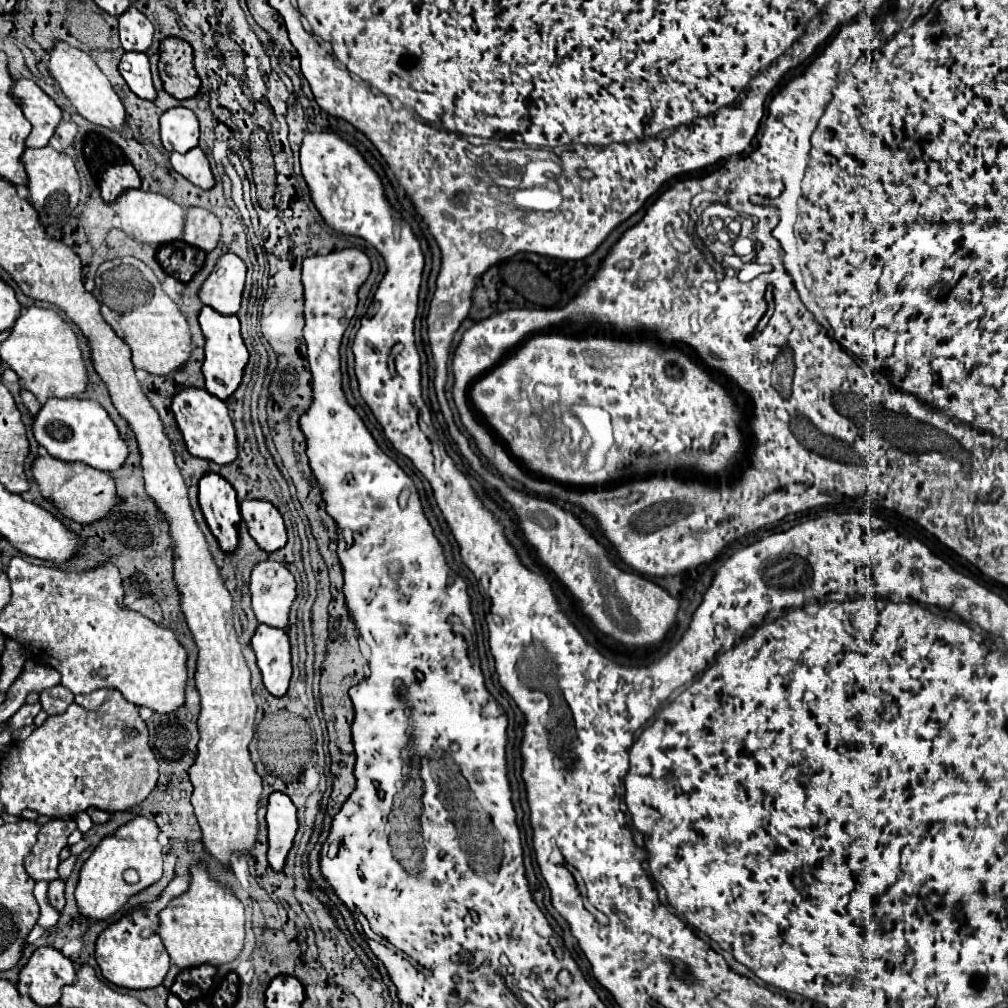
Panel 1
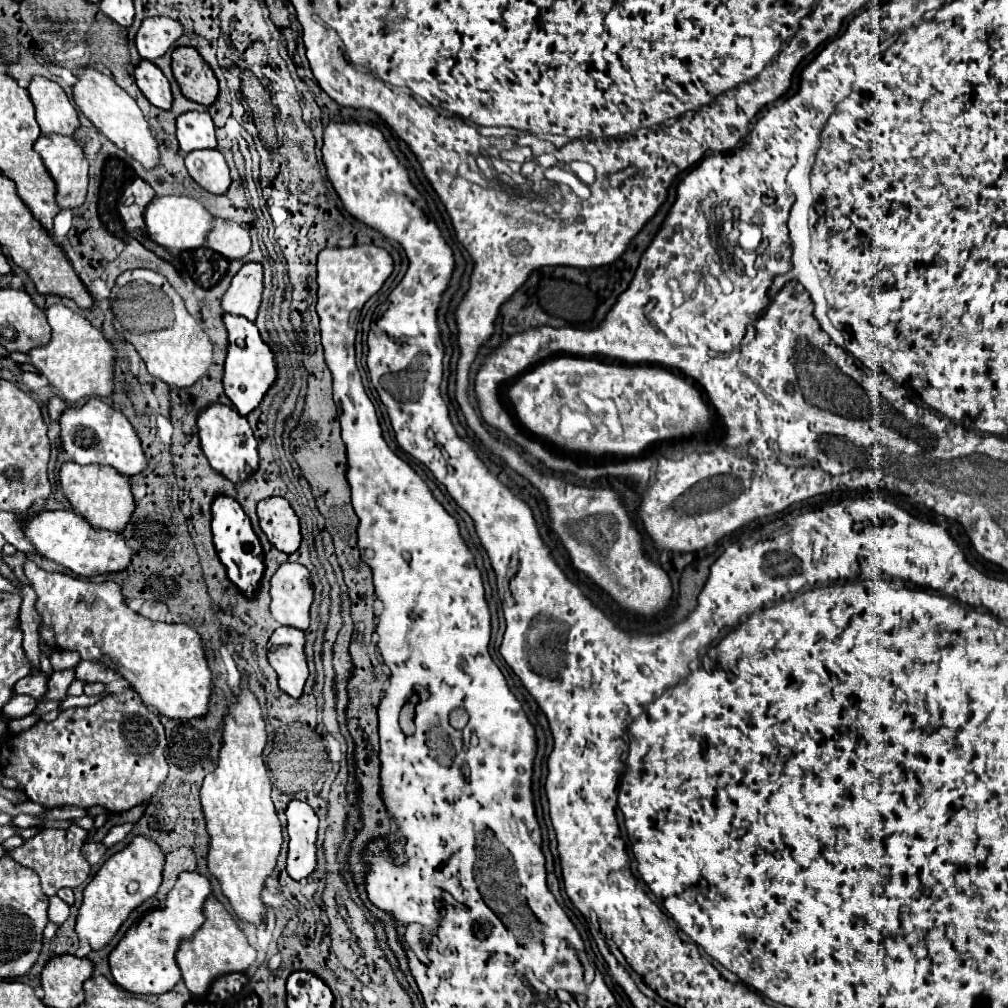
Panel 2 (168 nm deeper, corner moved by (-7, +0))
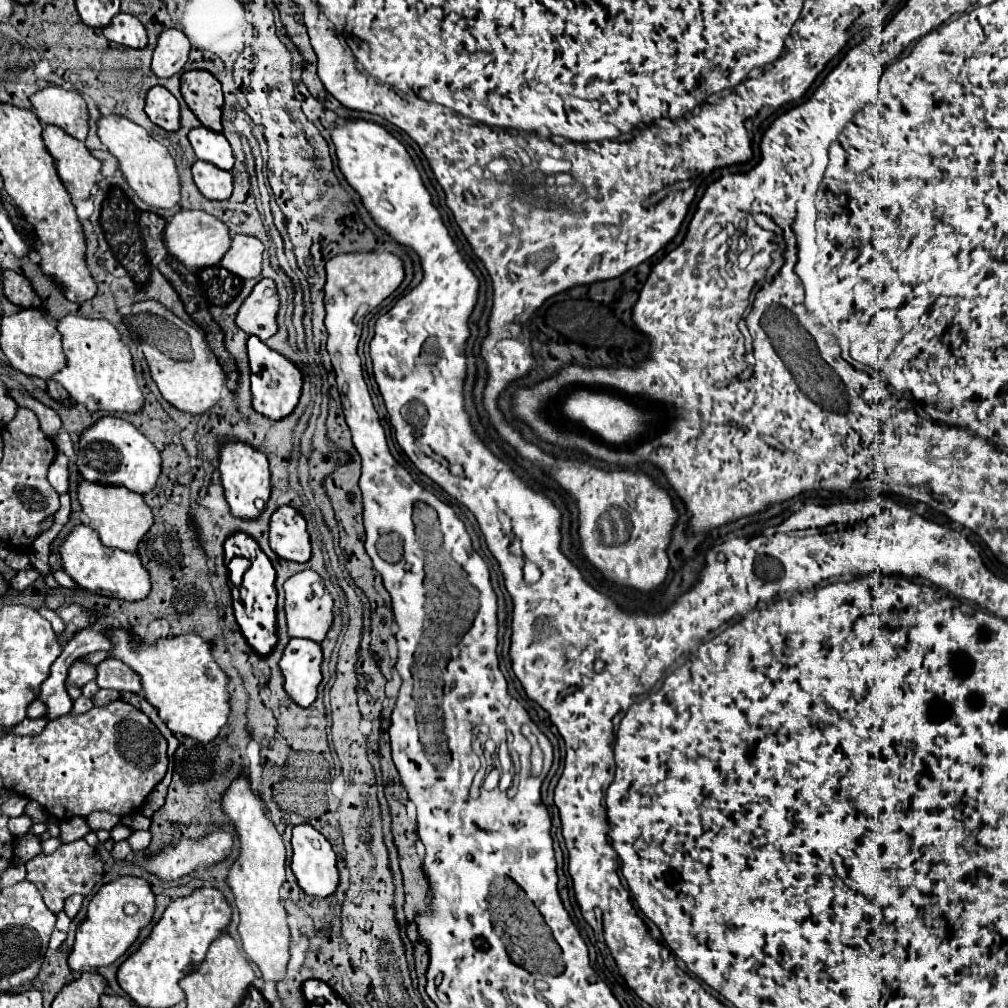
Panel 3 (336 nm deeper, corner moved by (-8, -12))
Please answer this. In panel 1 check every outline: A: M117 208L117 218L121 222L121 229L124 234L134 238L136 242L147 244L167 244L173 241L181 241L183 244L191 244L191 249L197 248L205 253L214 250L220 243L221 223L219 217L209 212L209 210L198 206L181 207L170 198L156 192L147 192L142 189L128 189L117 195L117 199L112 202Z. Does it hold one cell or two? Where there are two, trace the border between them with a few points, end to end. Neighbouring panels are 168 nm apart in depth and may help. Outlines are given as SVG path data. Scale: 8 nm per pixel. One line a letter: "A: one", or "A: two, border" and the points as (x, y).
A: two, border (185, 208), (183, 224), (181, 240)

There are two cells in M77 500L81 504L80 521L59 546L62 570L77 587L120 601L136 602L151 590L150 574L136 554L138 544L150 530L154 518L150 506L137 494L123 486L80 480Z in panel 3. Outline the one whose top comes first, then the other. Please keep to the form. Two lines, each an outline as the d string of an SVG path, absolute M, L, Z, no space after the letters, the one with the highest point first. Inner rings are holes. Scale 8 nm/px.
M82 479L77 485L77 500L81 504L80 516L83 516L80 521L90 526L99 535L100 541L109 548L136 553L139 542L154 522L150 506L144 502L143 495L123 486Z
M81 521L75 523L73 530L65 536L58 554L63 562L62 570L79 588L127 602L142 601L150 593L150 574L139 555L105 546L99 535Z

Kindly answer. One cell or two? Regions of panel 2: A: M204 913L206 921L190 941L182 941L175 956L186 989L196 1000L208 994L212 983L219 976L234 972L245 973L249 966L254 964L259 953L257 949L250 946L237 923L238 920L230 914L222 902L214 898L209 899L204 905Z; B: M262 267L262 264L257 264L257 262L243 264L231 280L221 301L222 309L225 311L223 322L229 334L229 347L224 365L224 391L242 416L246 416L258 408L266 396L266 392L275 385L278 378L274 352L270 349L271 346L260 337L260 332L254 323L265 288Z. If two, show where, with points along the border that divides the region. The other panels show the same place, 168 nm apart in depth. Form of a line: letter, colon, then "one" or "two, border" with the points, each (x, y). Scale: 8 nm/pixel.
A: one
B: two, border (225, 313), (241, 315), (253, 322)

